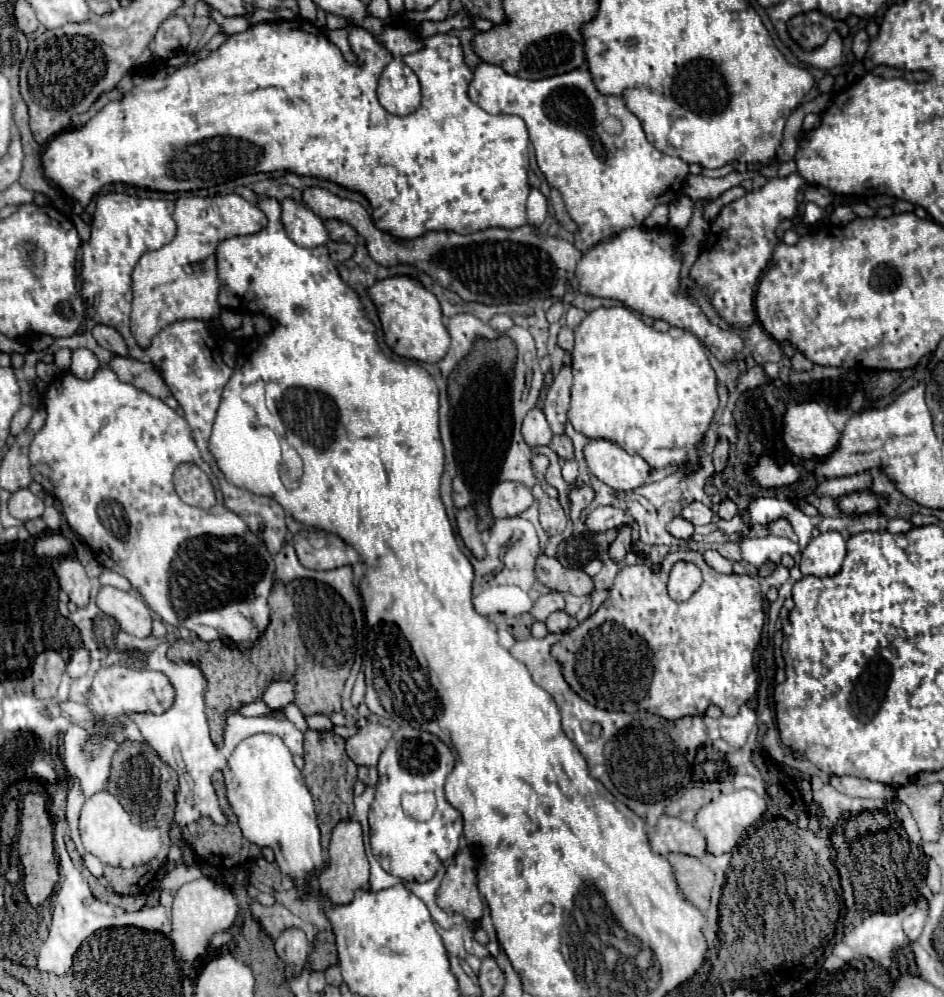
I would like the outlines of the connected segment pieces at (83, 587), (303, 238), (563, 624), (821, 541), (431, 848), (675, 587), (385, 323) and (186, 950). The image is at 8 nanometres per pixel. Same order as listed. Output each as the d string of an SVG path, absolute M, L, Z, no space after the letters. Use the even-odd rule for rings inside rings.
M64 558L60 560L56 576L60 580L60 588L68 594L68 598L78 608L86 608L90 602L90 580L84 572L84 566L76 558Z
M286 198L282 202L282 222L288 236L304 248L316 248L328 242L328 230L324 226L324 220L316 216L306 204L302 206Z
M554 612L546 620L546 628L548 628L548 632L558 634L558 632L564 632L570 626L570 622L572 620L570 620L570 616L566 612Z
M822 532L802 552L800 570L804 576L834 576L846 556L846 540L838 532Z
M404 726L394 732L378 762L376 798L368 814L372 854L388 874L402 880L428 882L444 862L456 856L462 834L462 814L444 796L444 782L452 768L454 756L438 736L412 726ZM414 792L432 792L436 796L438 804L430 820L420 822L404 814L402 796Z
M676 562L668 578L668 594L676 602L688 600L702 584L702 572L692 562Z
M410 276L378 280L368 290L368 296L378 310L384 342L394 354L418 362L438 362L446 356L450 346L450 336L442 324L440 304L436 296L428 292L420 282L416 282Z
M200 878L200 880L184 884L176 892L174 904L172 904L170 940L174 944L174 950L178 952L178 960L184 964L192 964L200 956L204 956L212 936L222 930L228 930L234 924L236 912L238 912L238 902L228 886L216 884L208 878Z

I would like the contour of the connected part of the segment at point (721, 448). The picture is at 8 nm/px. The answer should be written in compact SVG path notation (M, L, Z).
M718 442L712 454L714 460L714 468L716 472L722 472L726 468L726 460L728 460L728 442Z

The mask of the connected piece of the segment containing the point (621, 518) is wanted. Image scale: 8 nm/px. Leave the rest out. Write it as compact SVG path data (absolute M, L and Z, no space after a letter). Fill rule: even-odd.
M598 506L586 520L586 528L590 532L604 532L610 528L620 528L624 524L630 522L630 516L620 510L620 508L612 508L612 506Z

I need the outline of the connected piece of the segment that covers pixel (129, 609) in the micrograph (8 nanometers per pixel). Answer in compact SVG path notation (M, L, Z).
M100 586L96 604L106 616L112 616L118 622L122 632L136 638L146 638L152 634L150 610L138 596L112 586Z

